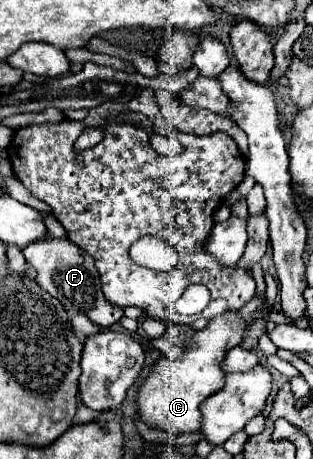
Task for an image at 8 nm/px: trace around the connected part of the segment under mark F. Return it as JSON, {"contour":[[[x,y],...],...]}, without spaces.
{"contour":[[[45,239],[45,241],[31,243],[23,249],[23,255],[27,263],[35,269],[37,283],[47,293],[51,293],[61,303],[65,303],[67,309],[87,315],[95,325],[101,325],[101,327],[111,327],[123,317],[123,309],[107,303],[107,299],[103,297],[101,281],[99,281],[99,273],[95,269],[93,257],[81,251],[69,239]]]}

